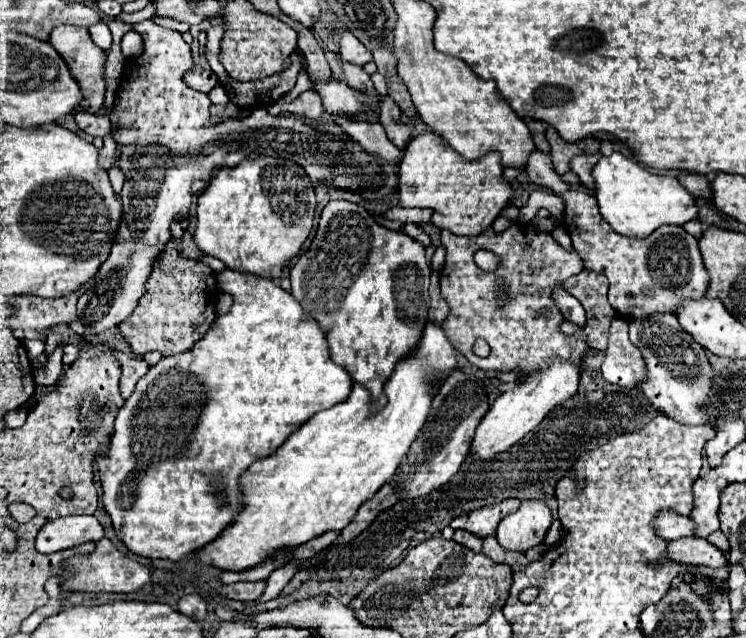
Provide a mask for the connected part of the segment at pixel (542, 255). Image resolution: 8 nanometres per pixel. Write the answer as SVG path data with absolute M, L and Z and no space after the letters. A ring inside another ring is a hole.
M521 222L511 224L503 234L495 233L492 227L479 236L455 236L443 230L441 244L447 250L441 272L441 294L449 304L449 316L443 320L443 330L447 330L447 338L455 342L459 354L481 370L515 370L521 378L533 374L551 358L571 360L579 366L579 372L583 372L589 344L577 334L563 334L559 330L565 318L551 298L551 286L563 286L569 276L575 276L585 268L573 248L565 250L549 232ZM477 250L489 250L501 258L495 272L483 272L475 266L473 254ZM497 278L503 278L511 286L511 298L505 306L499 304L495 290ZM477 338L483 338L489 344L491 354L487 358L473 354L471 348Z

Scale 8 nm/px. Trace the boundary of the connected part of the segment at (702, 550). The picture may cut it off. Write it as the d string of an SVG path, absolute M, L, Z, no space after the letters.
M679 538L675 542L667 542L667 554L675 558L675 562L687 562L697 566L721 568L729 564L727 556L709 544L705 538Z

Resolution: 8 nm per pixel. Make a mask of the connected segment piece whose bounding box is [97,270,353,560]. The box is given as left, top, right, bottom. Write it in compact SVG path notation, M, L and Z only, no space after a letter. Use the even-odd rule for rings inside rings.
M223 270L217 274L217 278L221 284L221 290L225 290L227 294L235 298L231 310L219 316L211 324L211 330L207 330L207 334L199 342L195 342L191 350L183 354L175 354L175 356L165 356L155 366L149 368L149 372L137 382L135 392L125 400L125 406L119 410L115 418L115 428L113 428L109 450L101 454L97 460L101 488L103 488L103 494L101 494L103 506L109 512L115 528L121 528L121 534L117 534L117 538L127 546L129 552L143 556L143 558L181 560L183 556L189 556L191 552L215 540L221 534L221 530L233 522L233 514L239 510L239 504L241 504L239 476L245 472L245 468L253 464L255 460L275 454L275 450L293 434L293 430L299 430L299 426L303 426L309 418L313 418L315 412L331 408L343 402L351 394L351 386L353 386L351 376L347 374L345 368L331 362L329 352L327 352L327 342L325 342L325 336L319 324L311 318L311 314L307 314L299 306L299 302L289 292L273 284L269 278L259 278L255 274L243 274L237 270Z

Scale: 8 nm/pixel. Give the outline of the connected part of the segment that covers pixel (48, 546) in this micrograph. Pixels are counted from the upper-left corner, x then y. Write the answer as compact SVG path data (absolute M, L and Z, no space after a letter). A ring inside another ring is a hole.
M65 516L47 522L39 530L35 548L41 554L53 554L85 542L99 542L101 538L103 526L97 522L95 516Z

